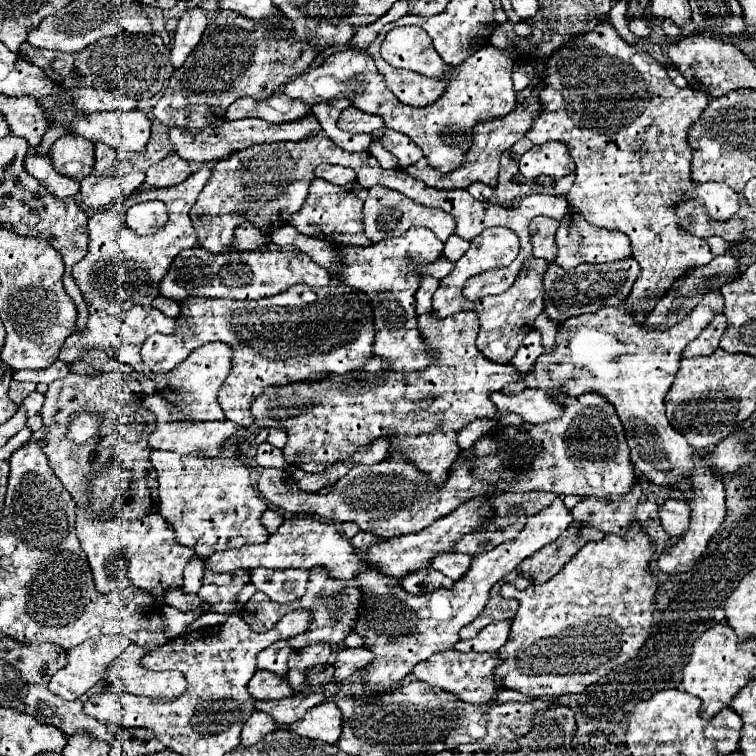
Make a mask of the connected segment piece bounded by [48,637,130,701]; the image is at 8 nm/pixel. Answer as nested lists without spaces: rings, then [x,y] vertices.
[[[100,637],[100,639],[88,639],[82,645],[74,647],[68,651],[68,665],[58,671],[52,681],[50,681],[50,691],[64,697],[66,701],[74,701],[78,697],[82,697],[90,687],[94,687],[98,681],[102,681],[106,677],[106,667],[120,655],[126,651],[126,647],[130,645],[130,641],[126,641],[124,637]]]

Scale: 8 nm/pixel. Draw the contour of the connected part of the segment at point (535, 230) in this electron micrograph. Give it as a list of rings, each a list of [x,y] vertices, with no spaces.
[[[534,217],[530,221],[530,237],[532,237],[532,255],[542,257],[548,263],[556,257],[556,241],[554,233],[558,229],[558,221],[552,217]]]

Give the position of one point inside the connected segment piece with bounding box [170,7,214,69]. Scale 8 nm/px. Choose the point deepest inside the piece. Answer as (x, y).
(190, 28)

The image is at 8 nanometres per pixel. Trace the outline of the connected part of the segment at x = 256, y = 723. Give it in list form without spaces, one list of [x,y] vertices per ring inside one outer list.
[[[254,711],[250,715],[250,719],[244,723],[244,729],[242,729],[242,743],[240,747],[248,747],[248,745],[256,745],[264,735],[276,731],[278,725],[276,721],[272,721],[270,715],[262,713],[262,711]]]

